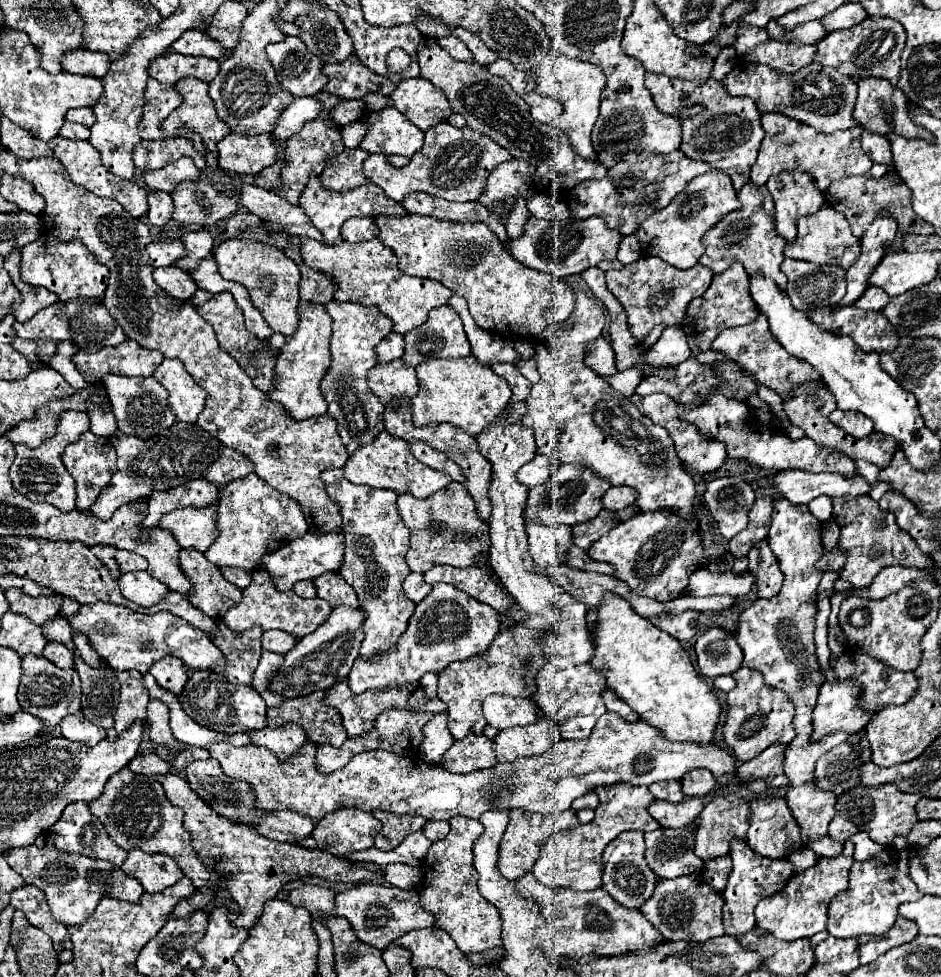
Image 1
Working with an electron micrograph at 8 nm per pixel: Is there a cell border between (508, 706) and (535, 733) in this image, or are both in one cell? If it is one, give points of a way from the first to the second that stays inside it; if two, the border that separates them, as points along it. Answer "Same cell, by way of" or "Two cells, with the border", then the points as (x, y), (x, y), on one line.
Two cells, with the border (499, 731), (511, 727), (527, 726), (533, 724), (537, 718), (538, 708)

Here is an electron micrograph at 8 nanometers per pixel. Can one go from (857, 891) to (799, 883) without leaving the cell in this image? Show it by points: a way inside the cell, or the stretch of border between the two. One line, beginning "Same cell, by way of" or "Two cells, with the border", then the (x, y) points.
Two cells, with the border (827, 928), (828, 908), (830, 902), (840, 892), (843, 892), (844, 890), (848, 889), (850, 868), (856, 860)

